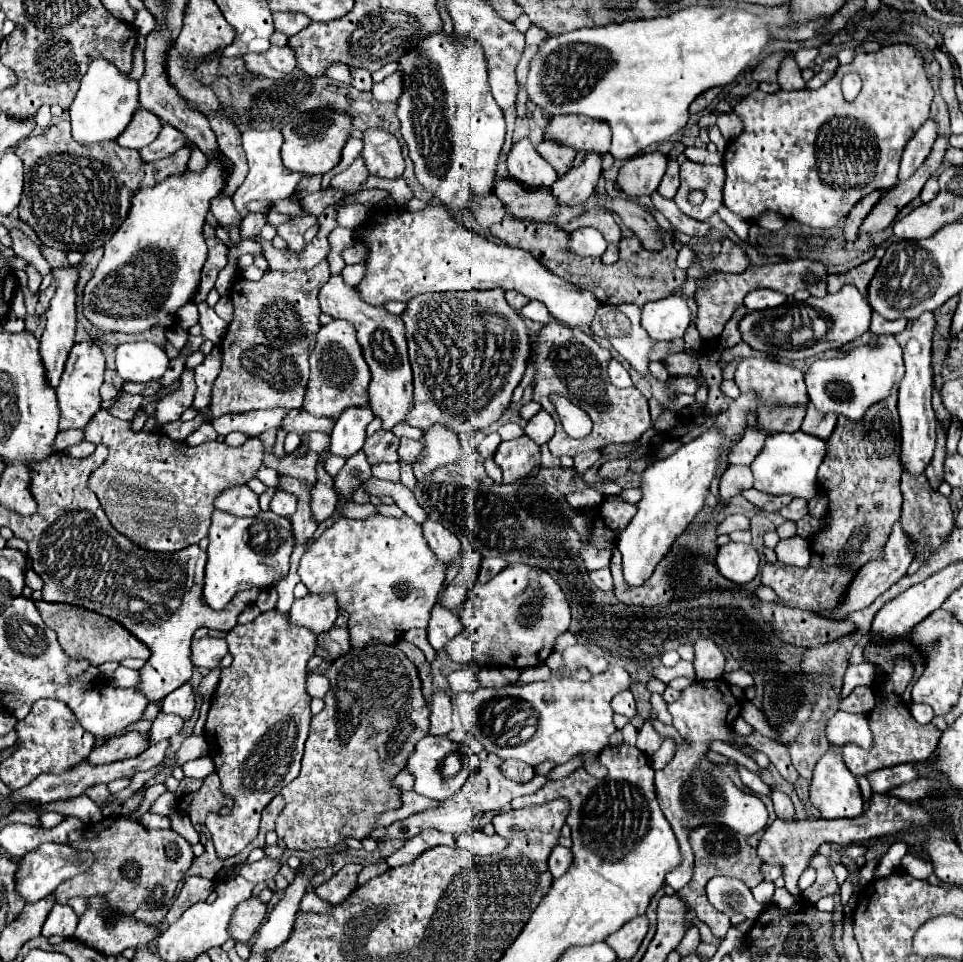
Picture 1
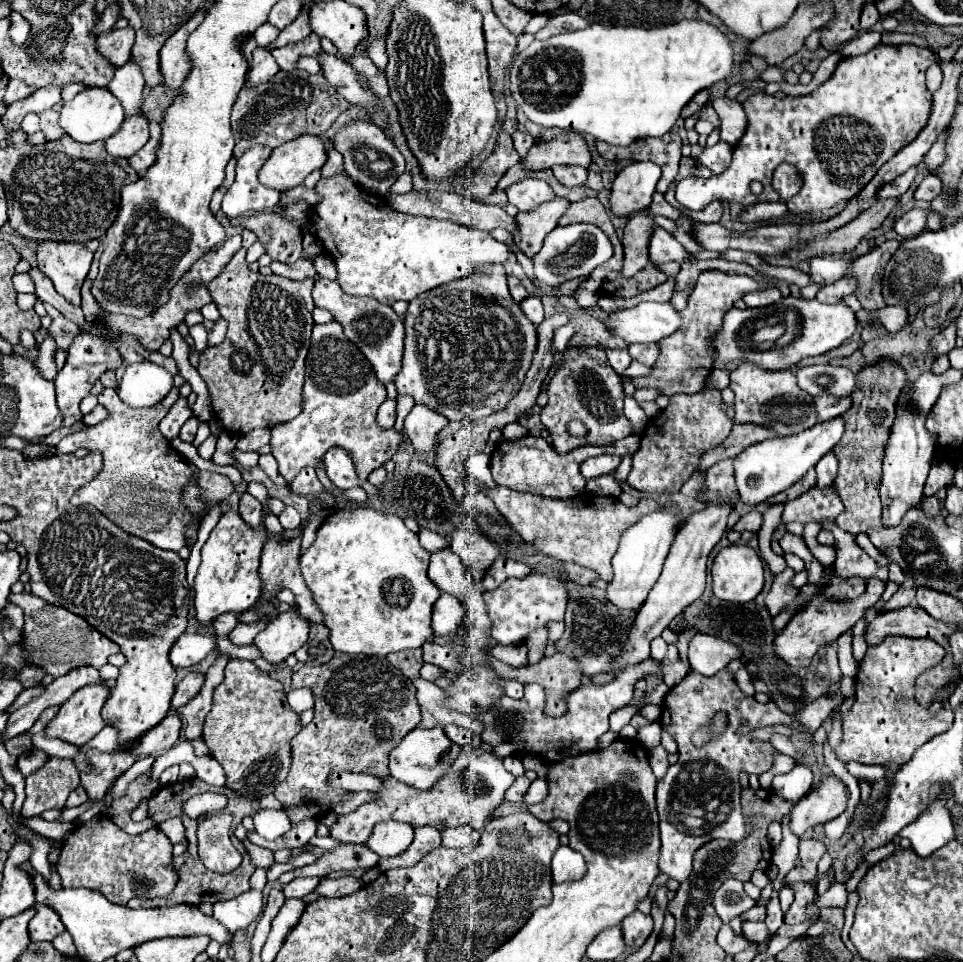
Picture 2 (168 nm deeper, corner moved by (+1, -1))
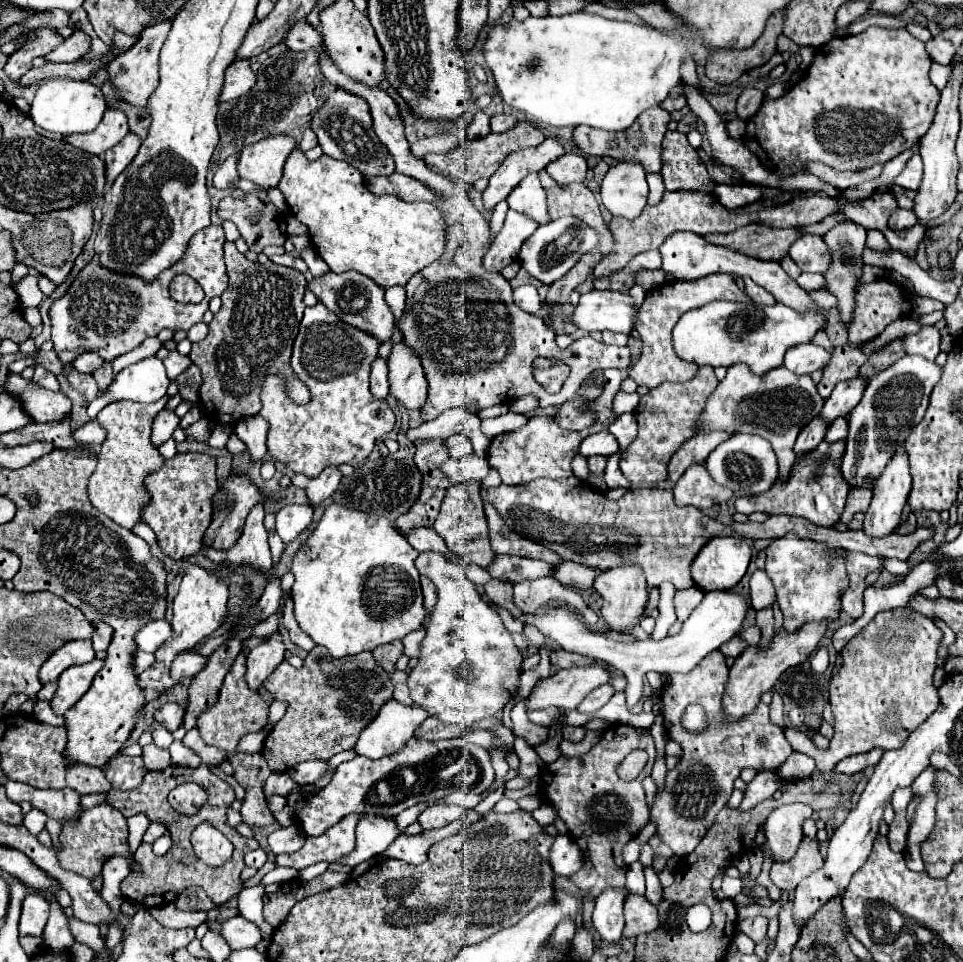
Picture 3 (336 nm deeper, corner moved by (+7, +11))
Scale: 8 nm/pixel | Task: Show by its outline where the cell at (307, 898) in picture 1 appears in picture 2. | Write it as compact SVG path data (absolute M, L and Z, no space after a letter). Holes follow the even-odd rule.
M298 878L298 880L290 882L290 884L286 884L286 886L282 888L282 892L284 892L286 898L304 898L304 896L310 894L318 884L320 884L320 878Z

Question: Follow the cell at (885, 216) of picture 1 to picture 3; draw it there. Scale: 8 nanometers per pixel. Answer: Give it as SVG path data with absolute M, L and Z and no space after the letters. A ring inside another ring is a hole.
M760 222L746 224L728 234L710 234L708 242L746 252L760 260L782 260L788 256L790 244L802 236L800 228L772 228Z

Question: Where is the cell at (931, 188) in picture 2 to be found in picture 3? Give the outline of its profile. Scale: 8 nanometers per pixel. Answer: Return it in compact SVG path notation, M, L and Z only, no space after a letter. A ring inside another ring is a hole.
M914 154L908 160L906 168L902 170L902 174L894 180L894 184L902 186L906 190L916 190L920 182L922 182L922 158L920 158L920 154Z

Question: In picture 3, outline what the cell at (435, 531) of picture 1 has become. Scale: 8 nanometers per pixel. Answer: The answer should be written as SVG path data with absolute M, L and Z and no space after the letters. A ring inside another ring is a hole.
M422 552L416 558L416 568L420 570L420 574L428 576L434 582L438 604L432 612L430 622L426 624L420 664L410 672L408 686L412 700L432 716L438 716L444 724L460 724L468 728L482 718L502 712L506 702L516 694L520 684L522 654L514 646L514 640L504 628L500 616L482 600L482 596L476 592L476 586L466 578L464 568L458 562L452 562L440 552Z

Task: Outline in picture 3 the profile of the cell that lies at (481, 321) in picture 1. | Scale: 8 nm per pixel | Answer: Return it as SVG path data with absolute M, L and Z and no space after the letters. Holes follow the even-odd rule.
M296 22L288 36L284 38L296 52L318 52L318 64L328 82L336 88L342 88L350 94L362 96L374 118L374 132L382 144L390 150L396 172L412 176L428 184L434 192L442 196L438 208L444 212L448 220L448 246L444 256L418 272L406 284L406 308L402 318L398 320L398 330L410 350L422 360L422 368L428 380L428 402L422 408L426 420L434 420L444 410L454 406L466 406L466 392L470 388L470 406L486 408L494 404L510 404L520 396L534 394L540 402L540 408L548 408L560 402L566 402L576 396L584 378L592 372L608 370L608 368L628 368L630 366L630 348L624 346L608 346L604 342L596 342L590 336L572 342L566 350L560 350L554 342L554 330L548 328L540 316L532 316L522 312L512 300L512 288L502 278L500 272L486 272L482 268L484 254L490 244L490 230L482 214L472 206L466 190L458 184L452 184L446 176L432 172L424 160L418 160L408 150L408 140L404 138L404 126L398 116L396 102L382 88L366 88L366 84L358 84L350 80L350 76L342 76L338 68L334 68L334 60L326 52L326 44L322 34L312 28L308 22ZM538 356L550 356L554 360L562 360L570 366L569 377L558 394L548 394L534 380L532 362Z

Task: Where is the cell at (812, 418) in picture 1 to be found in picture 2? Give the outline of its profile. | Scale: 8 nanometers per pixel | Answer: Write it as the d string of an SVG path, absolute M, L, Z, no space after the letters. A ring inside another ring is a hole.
M824 394L824 396L816 396L814 404L816 404L816 410L818 410L818 420L824 422L824 420L832 420L832 418L848 412L852 398L850 396L838 398L838 396L832 396L832 394Z

